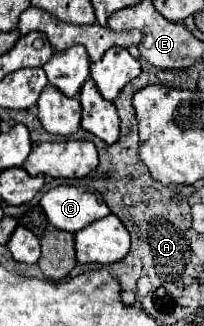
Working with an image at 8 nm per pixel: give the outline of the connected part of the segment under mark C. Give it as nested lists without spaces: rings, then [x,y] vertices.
[[[60,184],[48,190],[42,196],[40,206],[54,228],[72,234],[110,214],[108,204],[98,194],[84,186],[70,184]]]

